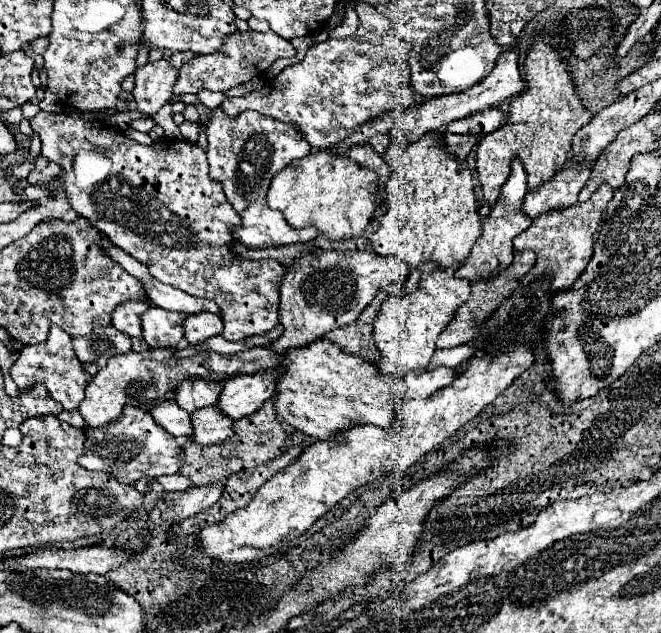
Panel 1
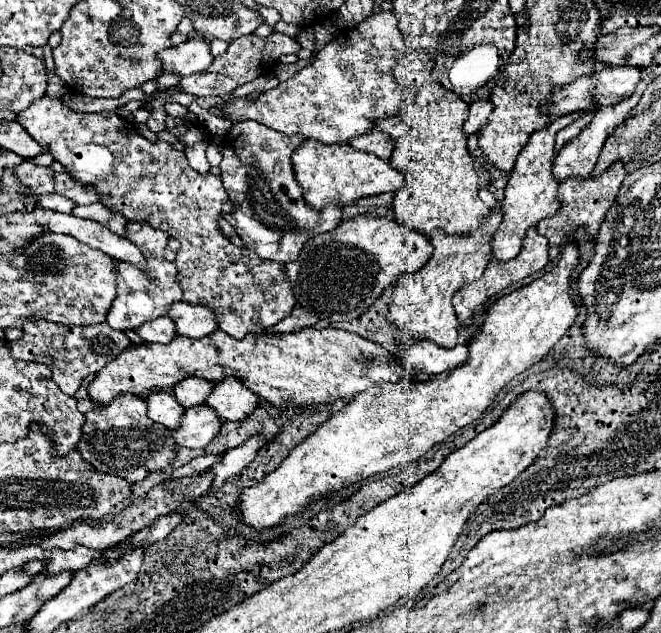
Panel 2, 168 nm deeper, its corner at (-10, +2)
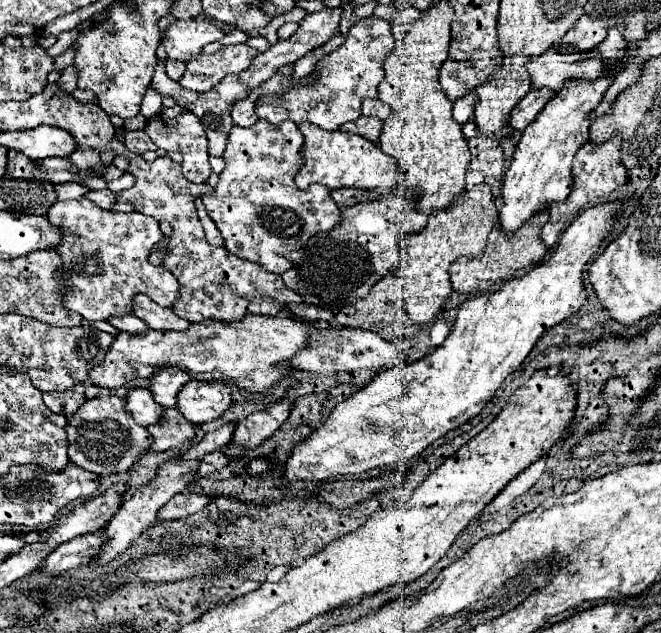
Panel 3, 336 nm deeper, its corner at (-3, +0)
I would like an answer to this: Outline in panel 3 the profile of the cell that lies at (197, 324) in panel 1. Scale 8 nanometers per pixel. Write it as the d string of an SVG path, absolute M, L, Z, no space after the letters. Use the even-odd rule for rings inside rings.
M136 295L132 299L132 313L156 331L184 331L190 325L190 321L172 313L170 307L160 307L146 295Z

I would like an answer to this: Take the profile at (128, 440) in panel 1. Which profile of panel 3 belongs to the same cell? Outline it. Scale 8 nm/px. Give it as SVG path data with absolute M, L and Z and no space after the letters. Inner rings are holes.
M112 393L86 399L80 409L72 417L68 417L66 433L70 461L96 475L128 471L134 461L148 451L152 443L152 435L142 425L138 425L132 415L124 409L124 399Z

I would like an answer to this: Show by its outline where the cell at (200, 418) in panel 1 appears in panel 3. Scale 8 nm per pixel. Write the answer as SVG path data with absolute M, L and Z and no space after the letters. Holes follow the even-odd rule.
M168 407L164 411L164 417L160 423L146 427L152 435L150 451L168 451L174 447L184 447L190 443L190 439L196 435L194 425L188 423L176 407Z

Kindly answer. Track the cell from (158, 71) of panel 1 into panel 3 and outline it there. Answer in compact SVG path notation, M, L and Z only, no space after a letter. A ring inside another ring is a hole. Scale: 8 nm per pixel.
M192 17L186 21L176 19L164 33L164 47L168 57L186 63L190 61L190 57L202 53L202 47L206 43L212 43L222 37L224 29L204 17Z

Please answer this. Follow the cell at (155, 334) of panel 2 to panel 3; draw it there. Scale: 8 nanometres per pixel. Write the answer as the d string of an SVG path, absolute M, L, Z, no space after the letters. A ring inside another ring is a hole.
M124 315L124 317L110 317L108 323L116 327L118 331L128 331L128 333L142 333L148 327L144 327L144 321L140 321L136 315Z

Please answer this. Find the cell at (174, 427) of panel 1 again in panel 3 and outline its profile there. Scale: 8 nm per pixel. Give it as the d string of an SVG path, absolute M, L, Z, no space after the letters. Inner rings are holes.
M130 389L126 395L126 409L142 427L154 425L164 415L164 407L154 401L148 389Z

